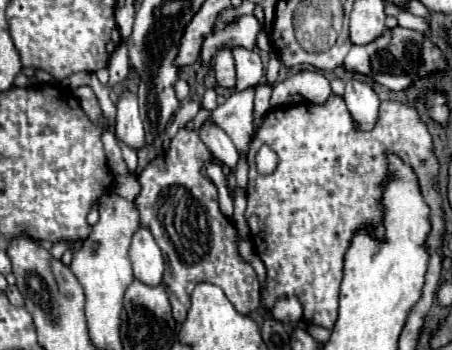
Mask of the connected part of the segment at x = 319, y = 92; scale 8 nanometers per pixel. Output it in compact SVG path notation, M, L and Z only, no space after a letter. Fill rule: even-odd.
M302 69L296 75L274 85L270 105L278 107L286 101L288 95L294 95L294 93L302 95L310 103L324 103L330 97L330 81L318 71Z

